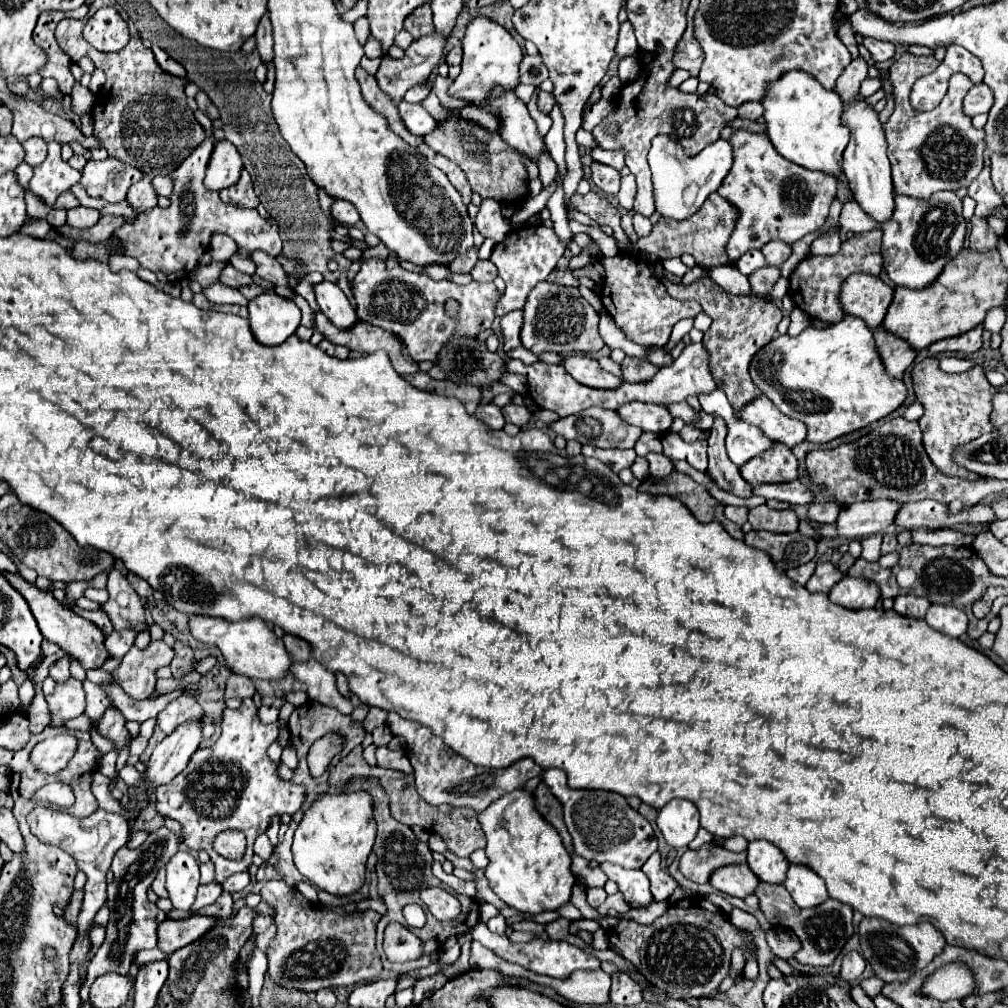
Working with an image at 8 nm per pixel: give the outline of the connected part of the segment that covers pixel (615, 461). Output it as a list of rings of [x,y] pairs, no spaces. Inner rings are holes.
[[[582,446],[582,454],[610,464],[610,468],[614,472],[620,472],[622,468],[630,468],[636,460],[634,450],[602,450],[602,448],[596,448],[596,446]]]

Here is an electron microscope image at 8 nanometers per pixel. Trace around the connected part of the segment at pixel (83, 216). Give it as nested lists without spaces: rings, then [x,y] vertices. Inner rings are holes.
[[[78,206],[78,208],[68,210],[66,224],[74,226],[74,228],[90,228],[90,226],[94,226],[98,222],[98,218],[100,218],[98,210],[92,210],[92,208],[86,208],[86,206]]]

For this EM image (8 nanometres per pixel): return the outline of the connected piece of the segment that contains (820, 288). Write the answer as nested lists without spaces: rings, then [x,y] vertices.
[[[870,230],[870,232],[862,232],[862,234],[854,234],[850,240],[842,242],[842,248],[836,256],[808,256],[804,258],[796,270],[790,276],[790,288],[788,294],[794,300],[794,304],[806,312],[810,318],[816,318],[820,322],[826,324],[836,324],[840,322],[840,302],[838,302],[838,292],[840,292],[840,284],[856,272],[864,272],[864,274],[872,274],[872,276],[880,276],[882,272],[882,254],[880,254],[880,242],[882,242],[882,230]]]

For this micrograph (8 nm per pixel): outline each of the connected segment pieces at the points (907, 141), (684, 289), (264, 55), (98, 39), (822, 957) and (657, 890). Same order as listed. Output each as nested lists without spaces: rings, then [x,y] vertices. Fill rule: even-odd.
[[[904,52],[890,68],[892,96],[896,108],[888,122],[882,124],[882,128],[888,142],[888,158],[892,164],[896,194],[930,198],[938,190],[968,188],[968,184],[982,172],[984,166],[984,130],[976,130],[972,126],[972,118],[962,112],[962,100],[966,92],[974,86],[968,76],[960,72],[952,74],[946,96],[932,112],[916,112],[908,102],[914,82],[934,72],[938,66],[940,62],[934,56],[914,56],[910,52]]]
[[[655,262],[652,265],[652,275],[666,286],[666,292],[672,298],[698,300],[702,304],[704,312],[712,318],[712,328],[704,332],[702,344],[706,346],[706,350],[710,354],[710,374],[712,374],[714,382],[720,390],[726,392],[726,396],[734,408],[734,416],[738,416],[738,410],[742,410],[742,406],[746,406],[746,402],[762,396],[762,392],[758,390],[758,386],[754,386],[754,382],[748,374],[750,358],[754,358],[754,354],[776,336],[776,326],[782,320],[782,310],[774,302],[764,302],[754,296],[728,294],[718,284],[714,284],[710,278],[700,278],[688,286],[672,284],[670,280],[664,278],[663,271],[661,263]]]
[[[268,14],[260,20],[254,38],[256,38],[256,48],[260,52],[262,64],[270,64],[274,58],[274,52],[272,52],[272,26],[270,26]]]
[[[100,8],[84,26],[84,38],[102,52],[118,52],[128,42],[128,24],[116,8]]]
[[[760,882],[754,894],[758,896],[758,906],[760,906],[762,914],[768,918],[770,924],[774,924],[778,928],[792,930],[798,936],[802,948],[794,954],[794,958],[800,964],[808,964],[808,966],[814,966],[814,968],[828,968],[836,960],[836,956],[842,952],[846,940],[854,934],[854,930],[852,930],[852,908],[848,904],[834,900],[834,898],[828,898],[824,904],[820,904],[816,908],[802,910],[794,904],[788,890],[780,884],[770,886],[766,882]]]
[[[654,852],[648,862],[642,866],[642,872],[648,876],[650,880],[650,890],[654,894],[654,900],[662,902],[662,900],[668,900],[672,896],[672,892],[676,890],[676,880],[662,868],[660,864],[660,854]]]

